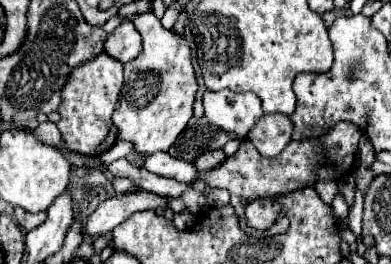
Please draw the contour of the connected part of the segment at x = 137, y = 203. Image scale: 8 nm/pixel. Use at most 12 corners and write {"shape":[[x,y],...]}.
{"shape":[[138,188],[100,202],[86,232],[112,232],[134,212],[168,208],[166,196]]}

